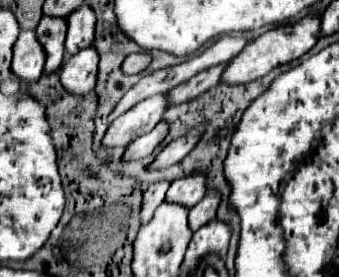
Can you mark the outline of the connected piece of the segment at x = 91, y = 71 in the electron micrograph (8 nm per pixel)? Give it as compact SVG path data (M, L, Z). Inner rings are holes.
M88 46L82 52L70 56L60 72L62 86L70 88L70 92L80 92L80 94L94 90L98 76L98 62L100 62L100 52L94 46Z

